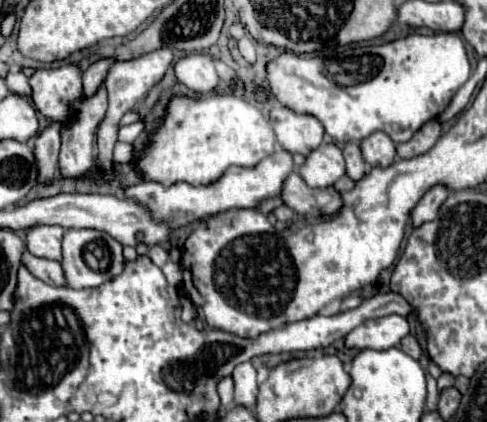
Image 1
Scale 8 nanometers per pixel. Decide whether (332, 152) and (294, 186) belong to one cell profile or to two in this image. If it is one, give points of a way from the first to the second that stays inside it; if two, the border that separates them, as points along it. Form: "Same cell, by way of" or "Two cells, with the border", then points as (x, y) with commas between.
Two cells, with the border (296, 170), (299, 173), (299, 176), (301, 176), (301, 178), (307, 183), (307, 186), (310, 186), (311, 188), (331, 188)

